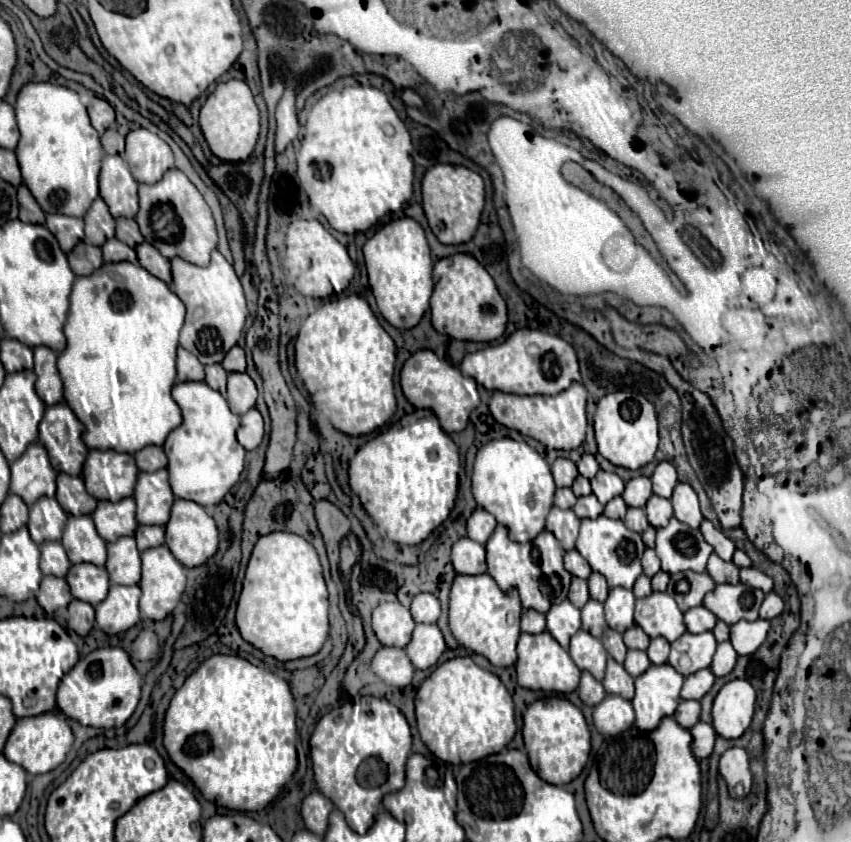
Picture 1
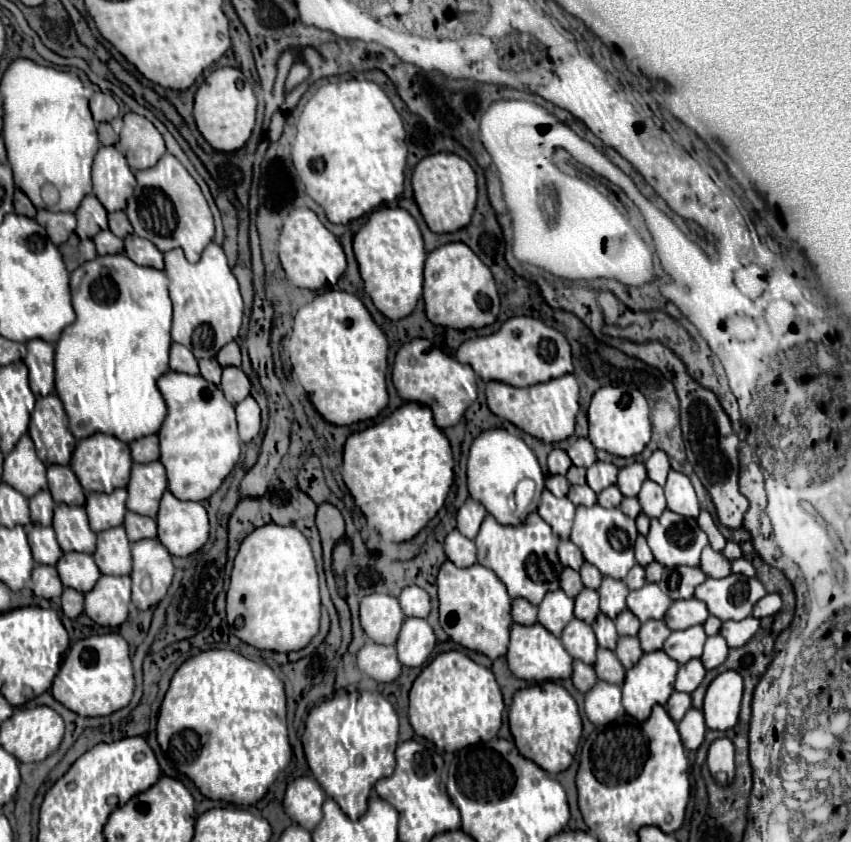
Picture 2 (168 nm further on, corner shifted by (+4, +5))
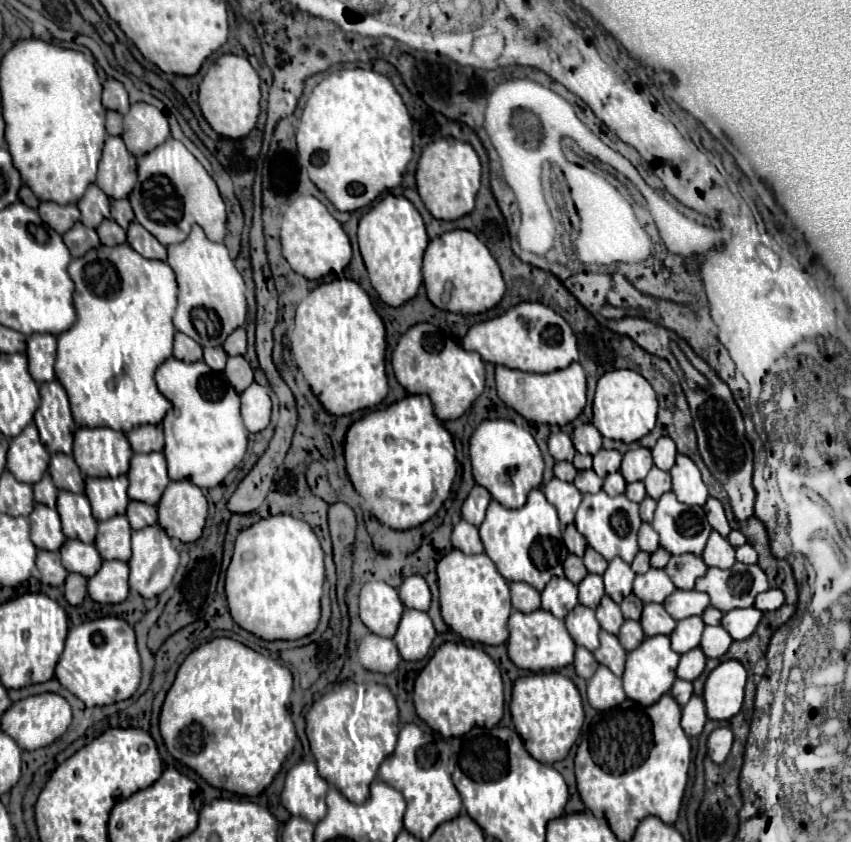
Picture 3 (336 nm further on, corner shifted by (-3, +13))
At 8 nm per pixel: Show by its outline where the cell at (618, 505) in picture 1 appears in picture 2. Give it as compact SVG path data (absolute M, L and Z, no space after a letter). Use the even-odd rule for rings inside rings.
M613 485L613 487L607 487L605 491L599 493L599 505L601 507L619 507L623 501L623 495L621 491Z

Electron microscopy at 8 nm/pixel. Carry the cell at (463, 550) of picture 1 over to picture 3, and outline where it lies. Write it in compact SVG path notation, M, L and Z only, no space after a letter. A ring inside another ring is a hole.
M460 521L454 531L452 531L452 545L456 549L460 549L466 555L474 555L474 553L484 553L484 545L480 541L478 535L478 527L470 525L468 521Z

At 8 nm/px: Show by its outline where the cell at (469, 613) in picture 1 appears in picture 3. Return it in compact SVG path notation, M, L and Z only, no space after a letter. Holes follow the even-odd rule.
M452 549L438 561L438 587L440 587L440 611L444 623L456 631L462 639L484 645L502 645L508 639L508 617L512 613L508 581L498 573L496 565L486 553L464 555Z

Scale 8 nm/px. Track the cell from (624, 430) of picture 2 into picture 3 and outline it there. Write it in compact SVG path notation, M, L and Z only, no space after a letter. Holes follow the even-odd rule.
M614 369L598 379L592 409L594 409L592 423L604 437L632 443L654 429L658 399L652 385L640 373L630 369Z

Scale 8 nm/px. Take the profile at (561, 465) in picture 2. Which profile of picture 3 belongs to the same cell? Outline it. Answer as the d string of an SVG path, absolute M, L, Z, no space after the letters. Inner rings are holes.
M562 431L550 433L550 437L548 437L548 451L550 451L550 455L556 461L572 461L574 453L576 453L576 449L574 449L574 445L570 441L570 435L562 433Z

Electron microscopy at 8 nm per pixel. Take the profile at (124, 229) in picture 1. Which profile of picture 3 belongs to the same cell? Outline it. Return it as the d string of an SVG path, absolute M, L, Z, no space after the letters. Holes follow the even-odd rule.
M120 199L120 201L112 201L112 219L122 227L126 229L132 221L134 221L134 213L132 213L132 207L130 207L130 201L128 199Z

